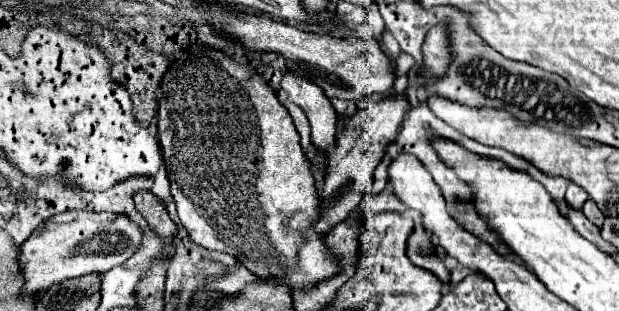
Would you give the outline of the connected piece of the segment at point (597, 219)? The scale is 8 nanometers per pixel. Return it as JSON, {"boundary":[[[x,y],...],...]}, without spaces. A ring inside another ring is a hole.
{"boundary":[[[590,199],[587,200],[587,203],[583,205],[582,208],[583,214],[591,223],[595,223],[597,227],[601,227],[601,223],[603,223],[603,215],[601,215],[601,211],[599,207]]]}

